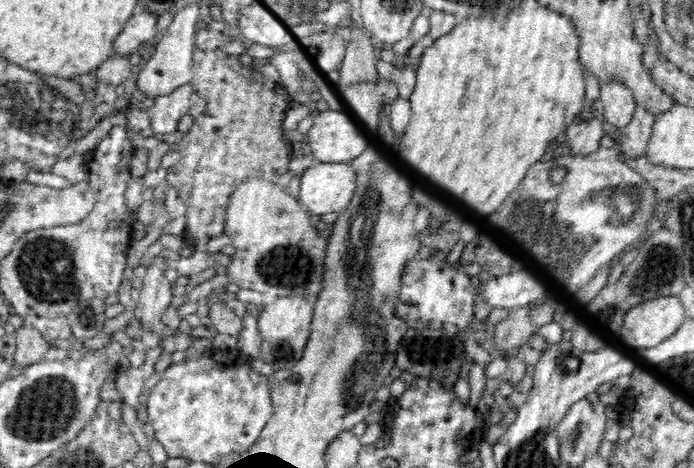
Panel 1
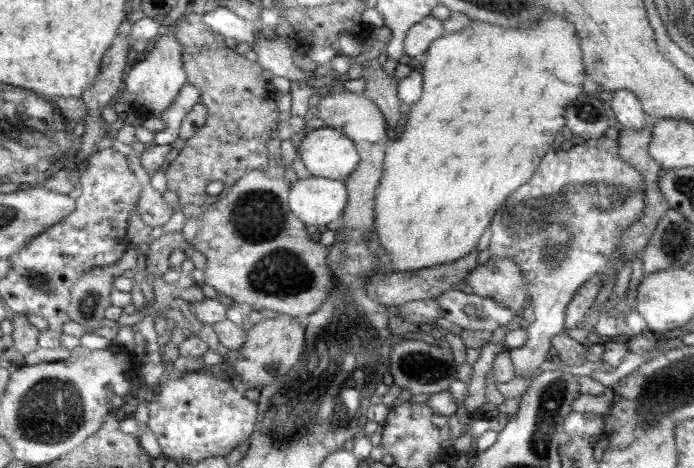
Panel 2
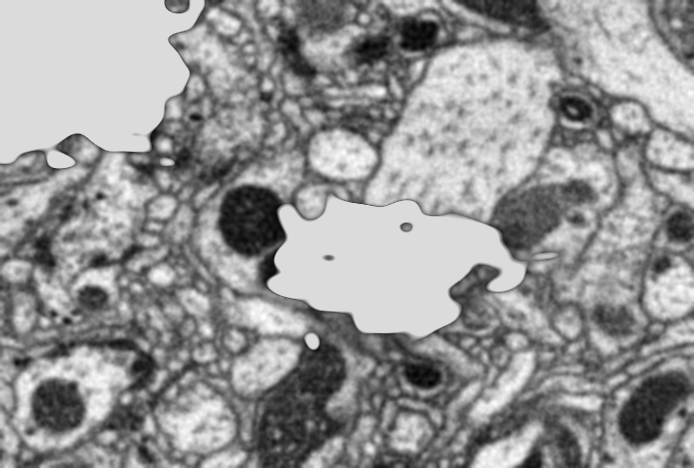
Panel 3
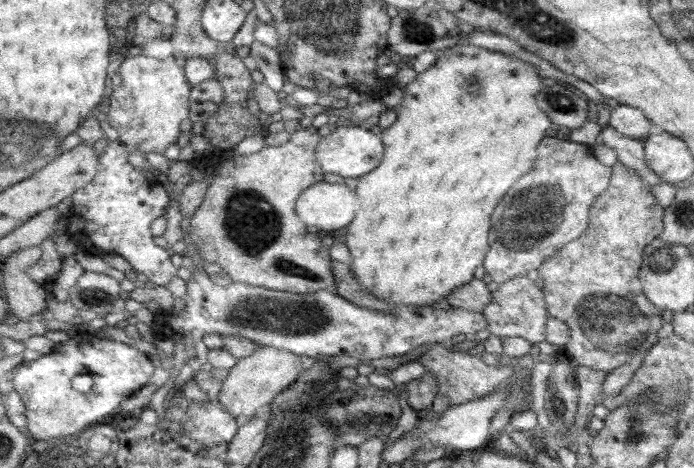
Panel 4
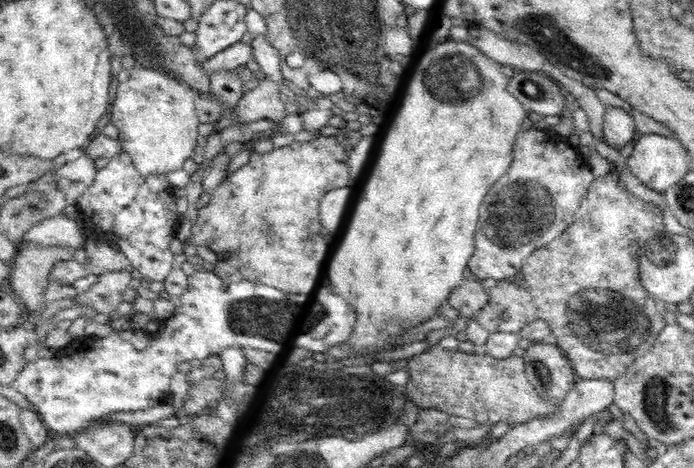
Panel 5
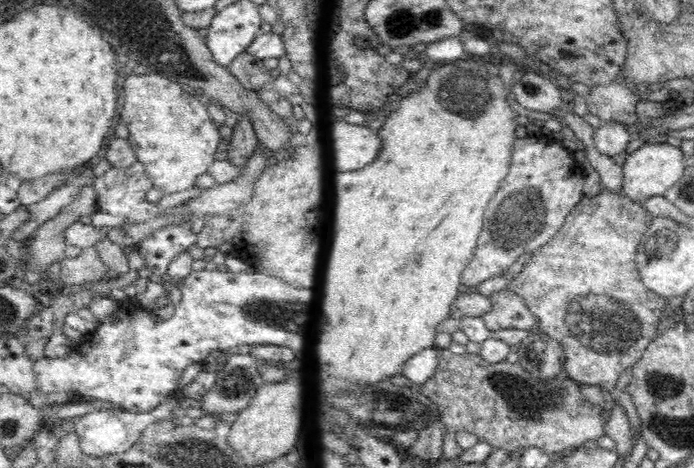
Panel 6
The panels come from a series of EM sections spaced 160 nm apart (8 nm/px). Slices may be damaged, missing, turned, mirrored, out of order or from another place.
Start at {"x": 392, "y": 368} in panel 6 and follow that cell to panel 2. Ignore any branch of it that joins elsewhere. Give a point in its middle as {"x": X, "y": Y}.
{"x": 494, "y": 100}

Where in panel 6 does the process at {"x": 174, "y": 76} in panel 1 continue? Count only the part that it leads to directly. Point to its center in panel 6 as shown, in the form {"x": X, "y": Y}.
{"x": 171, "y": 130}

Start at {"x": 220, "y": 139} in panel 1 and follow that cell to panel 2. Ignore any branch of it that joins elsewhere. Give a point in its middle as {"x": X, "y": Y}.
{"x": 243, "y": 115}

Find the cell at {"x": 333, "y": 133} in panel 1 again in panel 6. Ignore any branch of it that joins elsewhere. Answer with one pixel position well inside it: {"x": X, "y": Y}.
{"x": 343, "y": 148}

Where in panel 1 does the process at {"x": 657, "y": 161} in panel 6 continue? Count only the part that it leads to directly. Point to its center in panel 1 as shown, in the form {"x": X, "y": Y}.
{"x": 682, "y": 137}

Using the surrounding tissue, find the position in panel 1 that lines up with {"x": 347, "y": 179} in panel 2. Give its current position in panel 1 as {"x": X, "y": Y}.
{"x": 365, "y": 161}

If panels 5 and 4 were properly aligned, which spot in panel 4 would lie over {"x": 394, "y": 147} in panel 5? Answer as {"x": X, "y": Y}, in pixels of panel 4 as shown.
{"x": 414, "y": 156}

